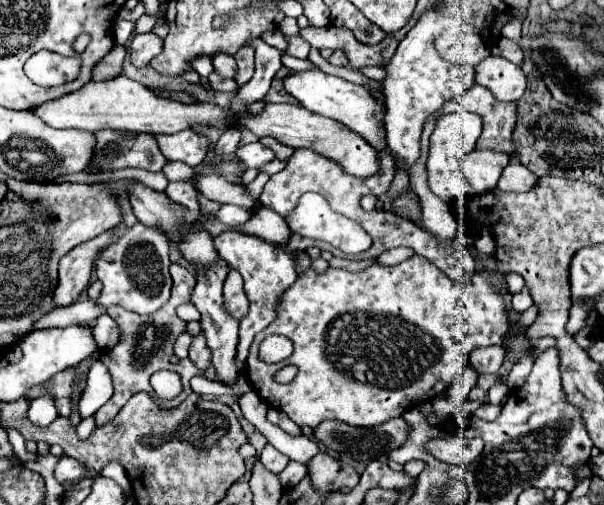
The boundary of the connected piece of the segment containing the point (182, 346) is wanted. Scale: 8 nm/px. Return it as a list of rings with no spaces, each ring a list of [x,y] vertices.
[[[184,332],[178,340],[176,340],[176,346],[174,346],[174,354],[178,358],[188,358],[188,350],[190,350],[190,344],[192,344],[192,336],[188,332]]]

